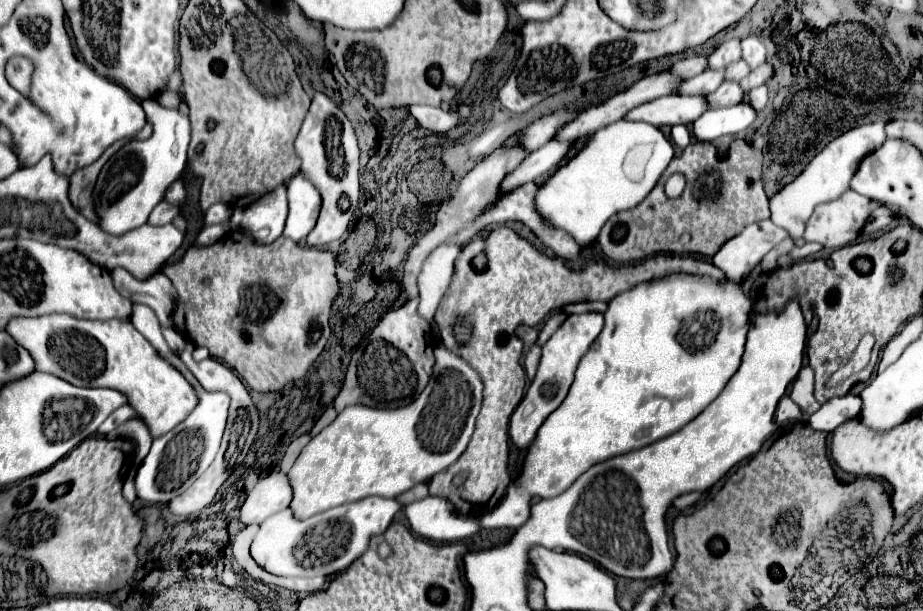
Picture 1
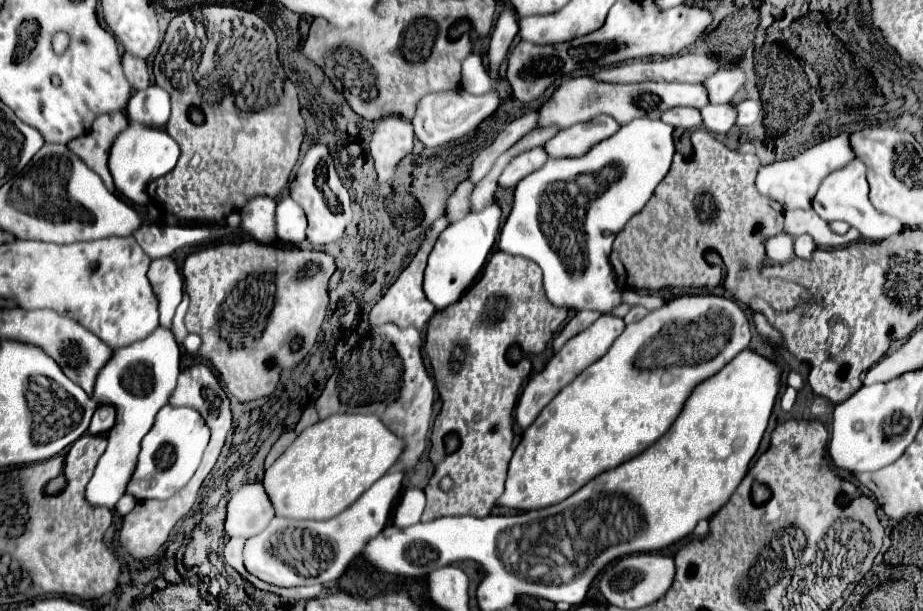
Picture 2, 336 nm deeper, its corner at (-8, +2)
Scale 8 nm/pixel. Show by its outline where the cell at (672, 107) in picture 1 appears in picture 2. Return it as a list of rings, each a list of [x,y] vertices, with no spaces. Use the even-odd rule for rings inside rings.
[[[608,115],[562,129],[552,141],[544,145],[550,157],[582,157],[592,145],[608,139],[620,129],[620,123]]]

